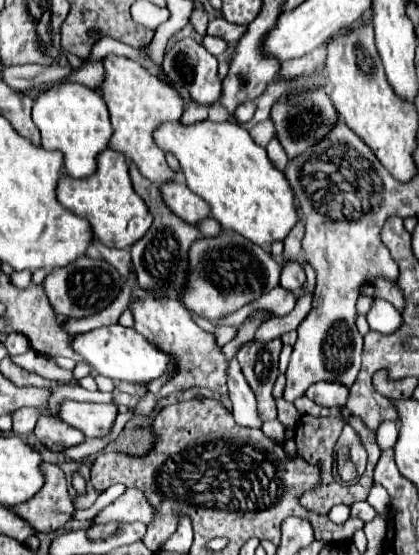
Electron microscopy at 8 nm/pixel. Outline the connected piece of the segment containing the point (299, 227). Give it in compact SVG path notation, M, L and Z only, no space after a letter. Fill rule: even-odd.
M300 217L298 223L294 225L294 229L290 231L290 235L284 239L284 261L292 261L292 259L300 257L300 249L302 249L300 243L302 243L304 232L304 221Z

